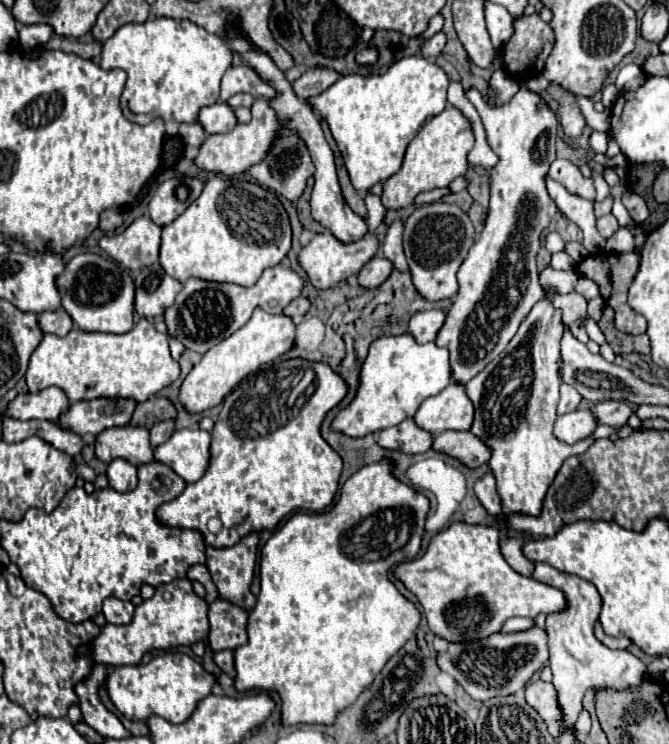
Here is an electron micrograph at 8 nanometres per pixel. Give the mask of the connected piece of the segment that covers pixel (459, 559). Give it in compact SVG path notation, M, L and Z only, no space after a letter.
M451 523L431 539L425 555L399 563L395 577L417 595L429 629L453 643L485 639L499 633L509 617L549 615L567 607L567 599L559 589L525 577L509 567L501 555L499 529L495 525Z

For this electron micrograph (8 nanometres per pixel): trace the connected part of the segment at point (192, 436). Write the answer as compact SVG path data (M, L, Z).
M179 429L169 441L155 447L155 459L169 465L187 483L199 481L209 467L211 435L201 429Z

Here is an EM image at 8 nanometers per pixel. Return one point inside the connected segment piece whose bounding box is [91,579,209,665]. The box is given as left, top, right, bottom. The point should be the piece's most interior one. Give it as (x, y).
(174, 616)

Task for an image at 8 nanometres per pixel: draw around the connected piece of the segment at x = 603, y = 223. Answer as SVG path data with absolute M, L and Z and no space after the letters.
M611 215L611 217L599 217L597 219L597 231L605 237L605 239L609 239L615 231L619 229L619 225L617 225L617 219Z

